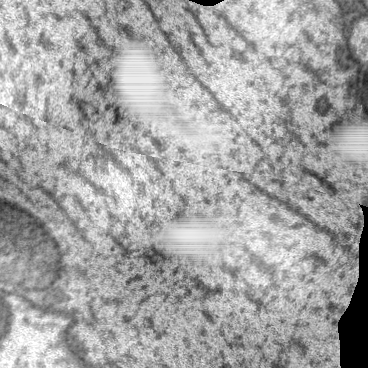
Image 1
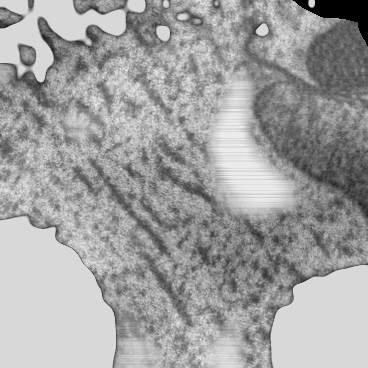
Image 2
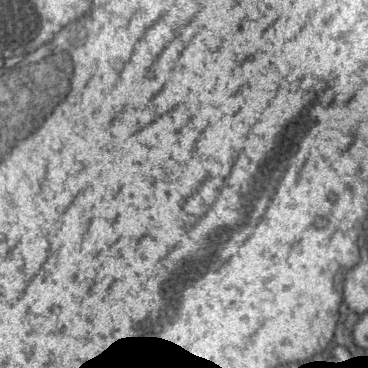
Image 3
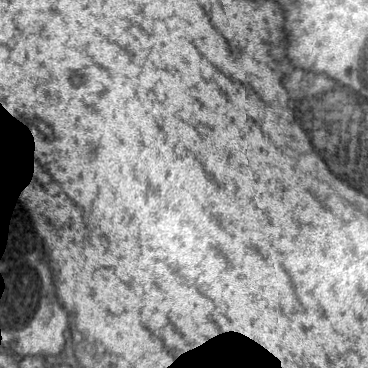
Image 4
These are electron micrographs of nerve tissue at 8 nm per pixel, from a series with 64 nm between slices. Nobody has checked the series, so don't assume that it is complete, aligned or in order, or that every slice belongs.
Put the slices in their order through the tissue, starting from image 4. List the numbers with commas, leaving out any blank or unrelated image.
4, 2, 1, 3

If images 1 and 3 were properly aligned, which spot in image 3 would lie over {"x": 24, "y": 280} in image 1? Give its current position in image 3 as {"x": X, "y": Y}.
{"x": 49, "y": 59}

